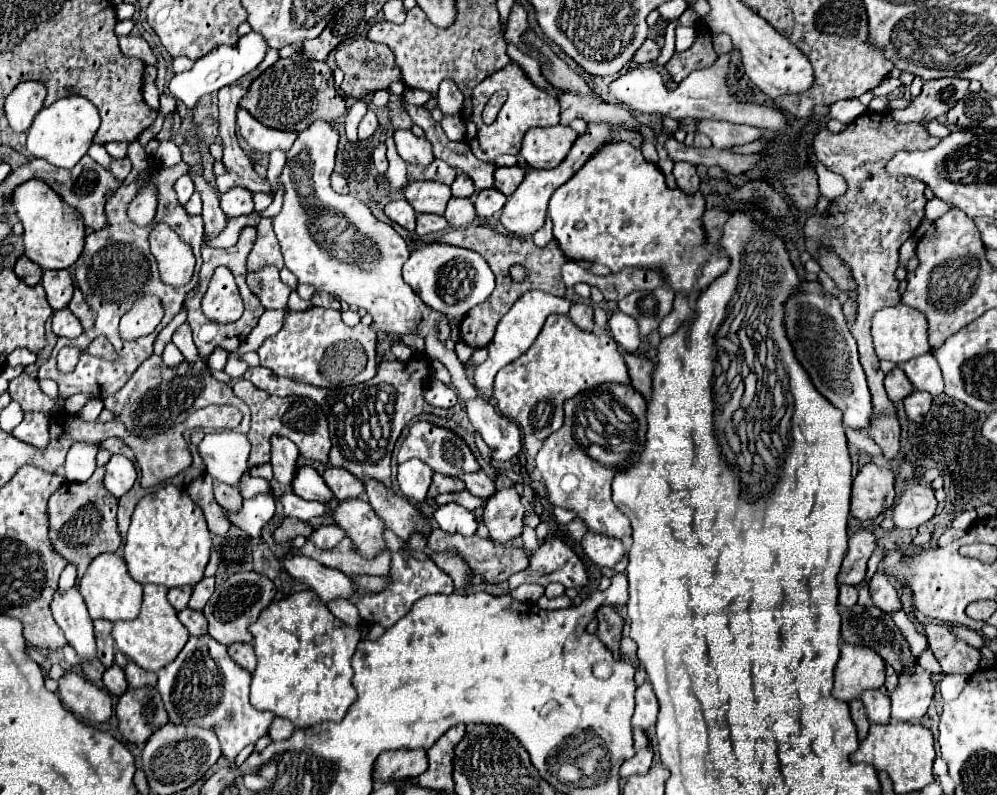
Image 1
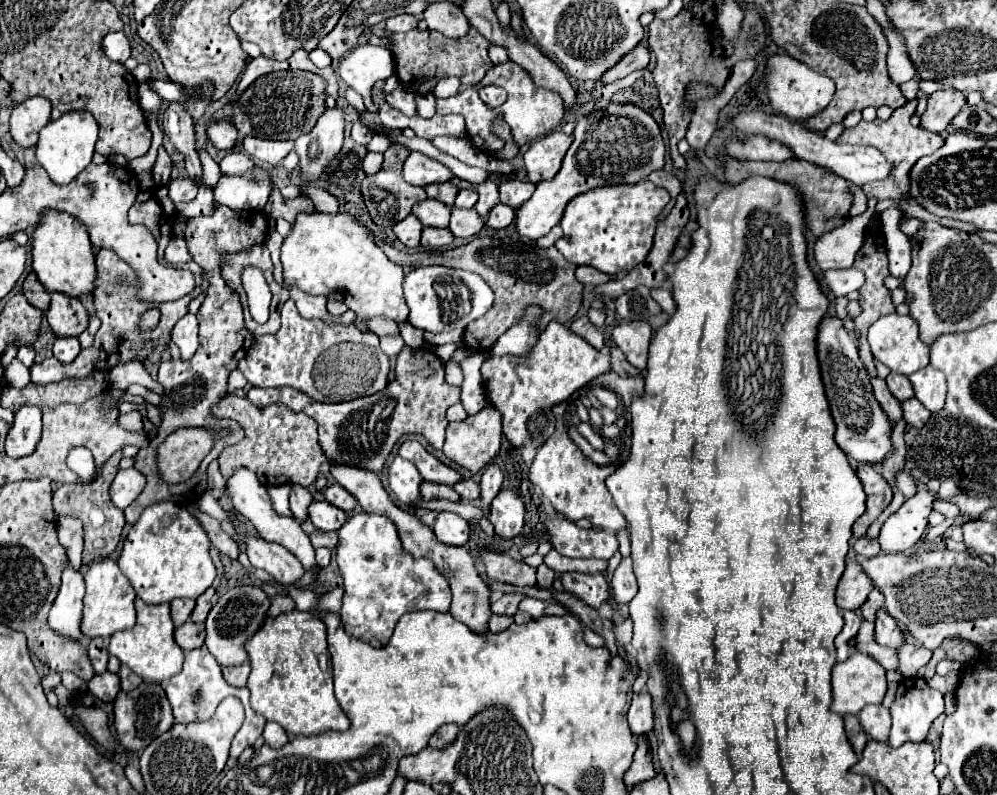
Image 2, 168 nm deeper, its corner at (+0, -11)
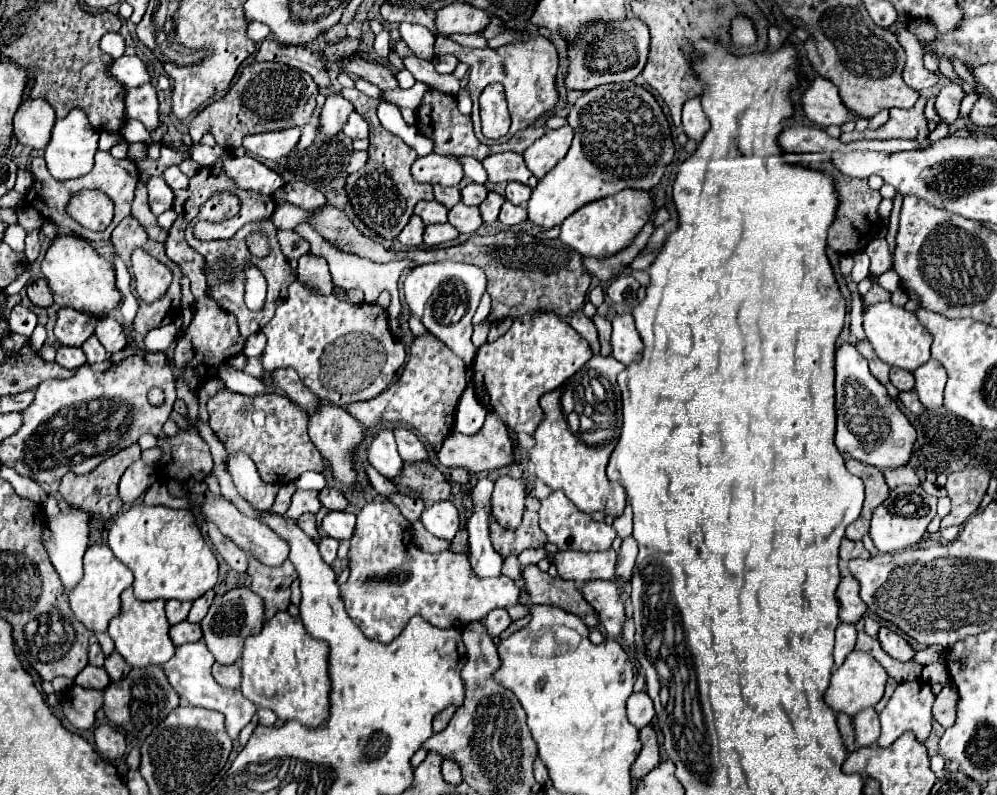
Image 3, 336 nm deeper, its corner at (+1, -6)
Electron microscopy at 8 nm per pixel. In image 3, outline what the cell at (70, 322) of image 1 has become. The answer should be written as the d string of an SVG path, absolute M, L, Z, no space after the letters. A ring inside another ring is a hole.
M59 346L57 348L57 356L55 356L55 362L61 364L63 368L79 368L83 366L87 360L85 360L85 354L81 348L75 348L75 346Z

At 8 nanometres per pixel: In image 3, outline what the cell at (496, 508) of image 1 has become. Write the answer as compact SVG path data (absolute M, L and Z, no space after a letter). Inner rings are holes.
M501 476L495 482L491 508L493 518L509 530L515 530L521 524L525 506L525 484L511 476Z

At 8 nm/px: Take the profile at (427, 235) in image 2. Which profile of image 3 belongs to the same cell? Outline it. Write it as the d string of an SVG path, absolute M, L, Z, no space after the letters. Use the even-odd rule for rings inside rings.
M433 224L433 226L427 226L425 228L425 234L423 234L423 242L425 246L433 248L437 244L443 244L443 242L449 242L449 240L455 240L459 236L459 232L449 224Z

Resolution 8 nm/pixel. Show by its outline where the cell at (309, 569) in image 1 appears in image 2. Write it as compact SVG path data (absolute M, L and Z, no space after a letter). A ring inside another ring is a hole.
M238 533L238 537L246 547L246 555L252 567L270 573L280 585L290 587L304 575L304 567L300 565L300 561L282 545L264 541L260 535Z

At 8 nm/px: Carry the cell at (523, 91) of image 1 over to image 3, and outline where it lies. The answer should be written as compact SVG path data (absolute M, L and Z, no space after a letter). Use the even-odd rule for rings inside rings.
M437 36L435 52L453 54L453 56L457 56L461 62L465 62L469 66L469 82L467 82L465 90L469 92L469 98L473 100L473 114L471 114L471 118L473 118L473 126L475 126L475 136L483 144L507 142L515 132L533 126L543 114L547 114L549 110L553 110L559 104L559 92L557 92L557 86L555 86L559 58L557 58L555 46L547 38L543 38L543 36L537 36L535 40L529 40L527 44L507 44L507 46L495 48L495 50L493 48L485 48L485 50L465 48L465 46L459 46L459 44L455 44L453 40L449 40L445 36ZM491 82L501 82L505 86L509 114L511 114L511 128L499 140L485 138L481 134L481 128L479 128L479 102L477 102L477 98L479 98L481 90L487 84L491 84Z

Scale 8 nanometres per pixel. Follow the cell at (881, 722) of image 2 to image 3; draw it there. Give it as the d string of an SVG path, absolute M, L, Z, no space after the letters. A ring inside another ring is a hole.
M875 708L861 710L853 718L853 726L855 726L855 738L859 746L875 744L881 734L881 722L879 722L879 714L875 712Z

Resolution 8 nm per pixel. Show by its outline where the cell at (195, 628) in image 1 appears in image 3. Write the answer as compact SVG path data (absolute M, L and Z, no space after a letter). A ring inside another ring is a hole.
M185 620L185 622L179 622L179 624L171 626L169 636L171 636L175 646L181 646L181 644L187 644L187 642L199 642L203 638L203 632L201 632L199 624L193 624L193 622Z

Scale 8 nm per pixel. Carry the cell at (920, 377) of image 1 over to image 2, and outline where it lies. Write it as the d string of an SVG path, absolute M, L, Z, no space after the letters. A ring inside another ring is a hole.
M932 365L910 375L916 399L932 413L940 411L946 401L946 377Z

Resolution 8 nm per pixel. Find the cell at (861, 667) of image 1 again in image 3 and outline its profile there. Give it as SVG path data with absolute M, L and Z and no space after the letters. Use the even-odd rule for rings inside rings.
M853 650L845 662L833 672L831 676L831 686L825 692L825 702L835 710L835 712L845 712L849 716L855 716L857 712L861 712L863 708L875 706L885 690L885 682L887 682L887 672L885 668L867 652L857 652Z

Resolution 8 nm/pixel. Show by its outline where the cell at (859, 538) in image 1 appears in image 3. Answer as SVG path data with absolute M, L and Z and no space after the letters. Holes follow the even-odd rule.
M845 574L837 586L837 600L839 600L839 620L855 624L867 610L859 596L859 582L855 576Z

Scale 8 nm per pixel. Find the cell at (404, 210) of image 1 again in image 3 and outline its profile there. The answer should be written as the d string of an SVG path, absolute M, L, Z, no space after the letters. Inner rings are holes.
M411 216L409 224L403 228L403 232L397 236L399 242L403 246L409 246L409 248L417 248L423 244L423 230L425 230L425 224L423 220L419 220L419 216Z

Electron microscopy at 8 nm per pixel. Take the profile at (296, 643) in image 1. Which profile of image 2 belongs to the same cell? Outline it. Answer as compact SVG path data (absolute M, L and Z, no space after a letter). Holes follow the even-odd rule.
M290 611L278 617L266 617L258 633L254 633L246 641L246 651L252 667L252 673L246 683L246 687L250 689L250 705L256 713L264 715L266 721L280 723L288 735L304 735L304 737L320 735L326 731L346 731L350 727L346 713L336 701L332 673L324 673L318 665L318 655L328 653L328 649L326 649L326 627L316 615Z

